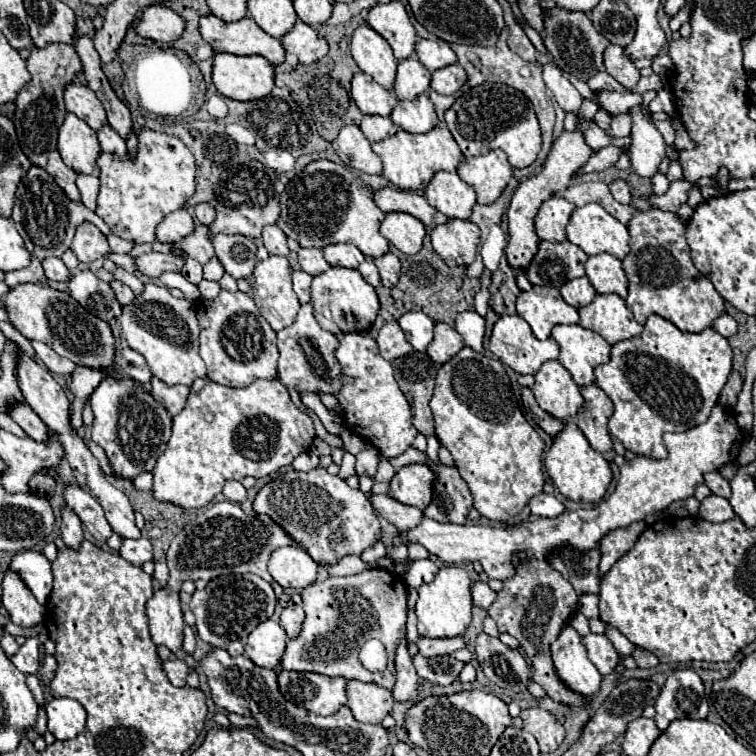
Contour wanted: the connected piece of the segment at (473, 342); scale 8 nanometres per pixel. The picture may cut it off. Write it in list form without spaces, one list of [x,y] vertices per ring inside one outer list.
[[[474,310],[462,312],[462,314],[458,316],[456,330],[458,330],[458,334],[464,338],[464,342],[466,342],[474,352],[482,352],[484,318],[480,318]]]

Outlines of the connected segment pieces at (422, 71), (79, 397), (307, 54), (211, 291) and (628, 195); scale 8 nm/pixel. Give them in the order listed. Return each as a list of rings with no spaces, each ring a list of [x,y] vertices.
[[[406,58],[398,62],[398,74],[394,92],[398,100],[414,100],[418,94],[430,88],[430,70],[418,58]]]
[[[78,366],[72,372],[72,380],[68,384],[70,392],[74,394],[74,402],[70,408],[70,426],[74,426],[74,430],[78,430],[82,426],[82,410],[84,404],[90,400],[90,394],[96,390],[96,386],[100,384],[100,380],[108,374],[108,370],[94,370],[90,366]]]
[[[298,20],[294,28],[282,38],[286,52],[296,54],[300,64],[312,64],[328,54],[328,42],[318,34],[316,28]]]
[[[202,280],[198,284],[198,290],[200,290],[202,298],[216,298],[218,292],[220,292],[220,284],[214,282],[214,280]]]
[[[616,178],[612,184],[610,184],[610,192],[612,196],[622,202],[622,204],[630,204],[632,202],[632,188],[630,184],[624,180],[624,178]]]

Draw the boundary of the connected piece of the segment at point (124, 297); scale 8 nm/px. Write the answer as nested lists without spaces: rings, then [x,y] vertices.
[[[112,280],[110,286],[112,286],[112,290],[114,290],[114,294],[116,294],[116,298],[118,298],[120,304],[130,304],[134,300],[134,292],[126,284],[122,284],[118,280]]]

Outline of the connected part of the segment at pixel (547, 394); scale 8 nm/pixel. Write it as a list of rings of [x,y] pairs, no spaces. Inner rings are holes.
[[[550,360],[542,364],[534,378],[532,392],[538,406],[562,422],[574,420],[574,414],[584,406],[584,398],[570,372],[558,360]]]

